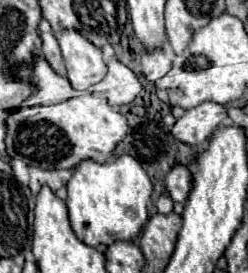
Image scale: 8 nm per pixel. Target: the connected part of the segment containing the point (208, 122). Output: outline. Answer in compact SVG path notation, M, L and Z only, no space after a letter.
M202 102L192 110L186 110L182 118L176 120L172 126L171 134L184 144L202 144L212 136L212 132L220 126L226 118L226 108L216 102Z

